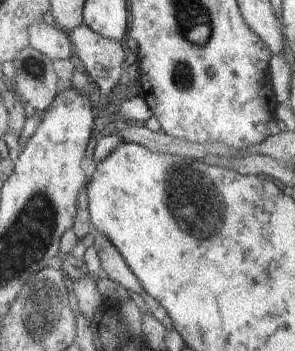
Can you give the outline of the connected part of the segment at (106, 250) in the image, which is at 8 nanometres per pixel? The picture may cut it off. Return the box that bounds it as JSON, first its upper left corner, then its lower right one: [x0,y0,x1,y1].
[95,232,145,295]

